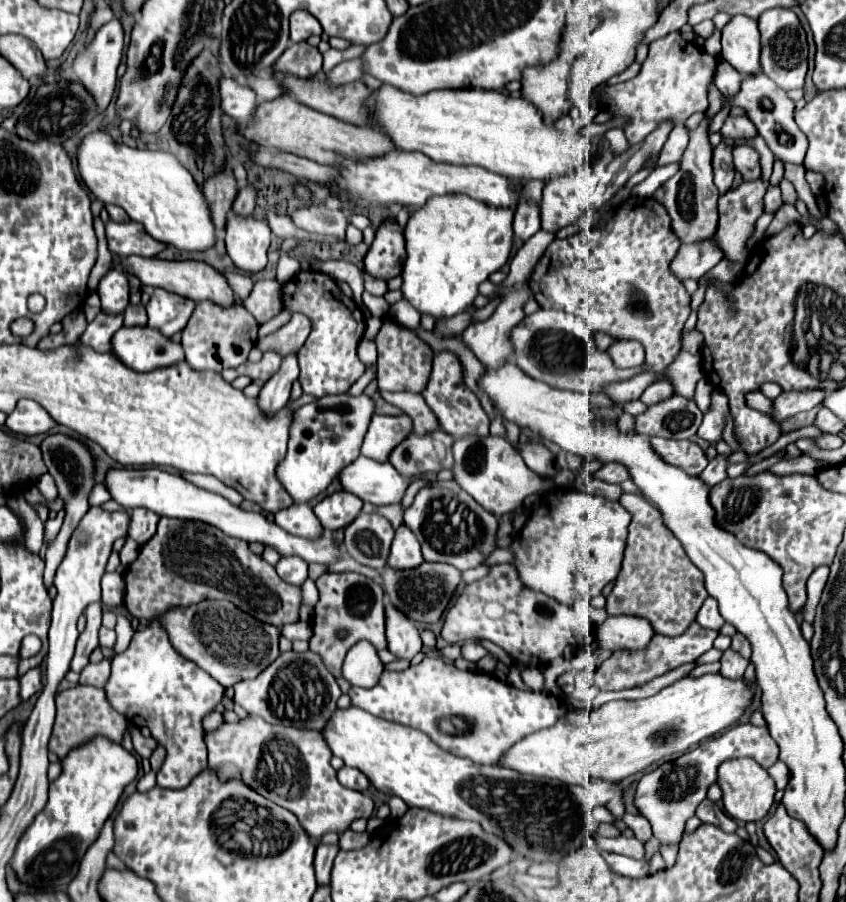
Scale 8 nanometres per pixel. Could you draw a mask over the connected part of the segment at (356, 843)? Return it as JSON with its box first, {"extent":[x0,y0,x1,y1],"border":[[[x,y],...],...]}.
{"extent":[339,829,371,851],"border":[[[347,829],[339,834],[339,846],[345,851],[362,848],[370,842],[370,838],[371,836],[367,832],[356,833],[351,829]]]}

